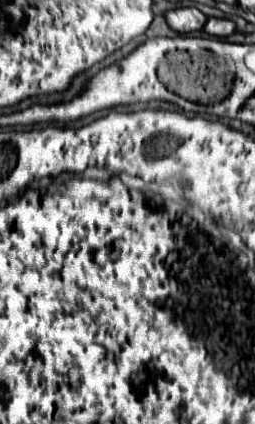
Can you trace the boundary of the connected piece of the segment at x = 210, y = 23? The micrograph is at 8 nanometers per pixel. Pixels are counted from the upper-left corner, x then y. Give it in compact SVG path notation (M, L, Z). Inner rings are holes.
M209 18L203 30L207 34L211 34L211 36L225 38L225 36L229 36L229 34L235 32L235 22L229 20L229 18Z

